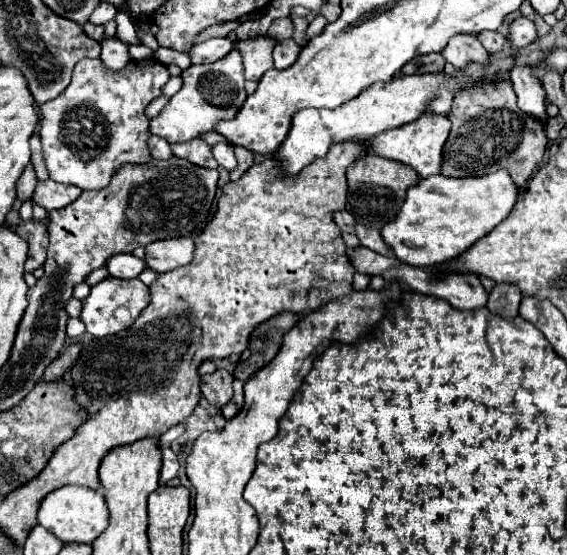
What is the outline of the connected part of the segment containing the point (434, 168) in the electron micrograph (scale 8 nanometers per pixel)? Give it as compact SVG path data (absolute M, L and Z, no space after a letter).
M429 113L429 115L423 115L421 119L417 119L417 123L409 123L409 127L397 127L397 131L387 131L385 135L367 139L363 143L363 149L369 153L375 153L379 157L401 161L401 163L413 167L419 173L419 177L429 177L429 175L439 173L441 151L443 151L449 131L451 131L451 121L445 115Z

